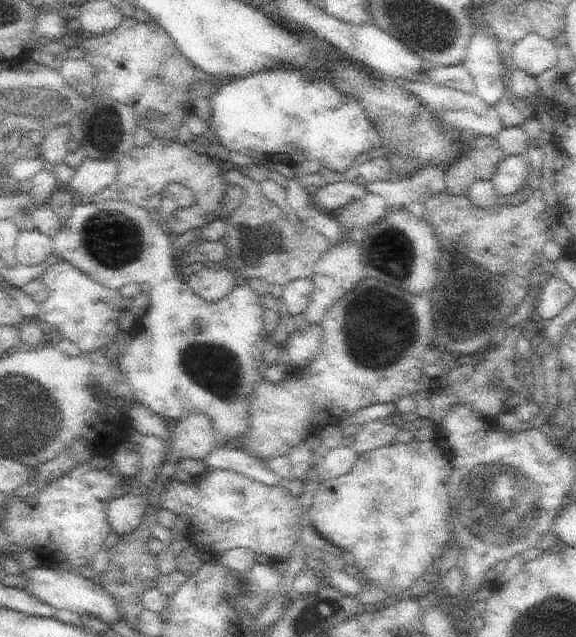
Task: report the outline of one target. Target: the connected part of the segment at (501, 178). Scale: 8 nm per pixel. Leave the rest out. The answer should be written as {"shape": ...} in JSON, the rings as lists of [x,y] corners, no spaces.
{"shape":[[[509,155],[499,165],[498,171],[491,179],[501,195],[507,195],[523,190],[530,178],[530,162],[524,155]]]}

